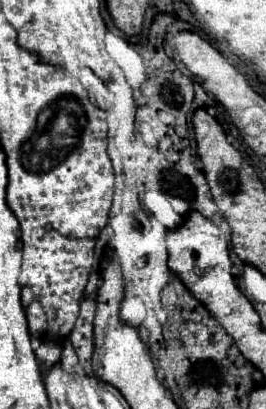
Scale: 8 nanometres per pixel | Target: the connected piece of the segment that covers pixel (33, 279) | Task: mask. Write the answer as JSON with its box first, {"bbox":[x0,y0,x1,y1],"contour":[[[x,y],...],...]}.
{"bbox":[19,229,97,335],"contour":[[[49,229],[47,235],[23,249],[23,271],[19,283],[33,289],[35,299],[43,305],[49,327],[53,335],[67,335],[77,319],[79,301],[85,289],[87,279],[91,277],[97,261],[95,241],[93,239],[75,239],[59,235],[55,229]]]}

